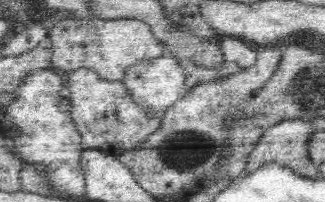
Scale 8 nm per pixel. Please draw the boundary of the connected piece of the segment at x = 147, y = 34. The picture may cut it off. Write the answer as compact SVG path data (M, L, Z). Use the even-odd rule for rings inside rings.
M64 16L50 29L49 38L53 49L52 68L69 73L80 68L91 69L99 78L110 81L124 80L126 70L137 61L158 58L166 53L164 46L152 35L150 25L138 19L104 20L94 17L80 20L74 16Z

